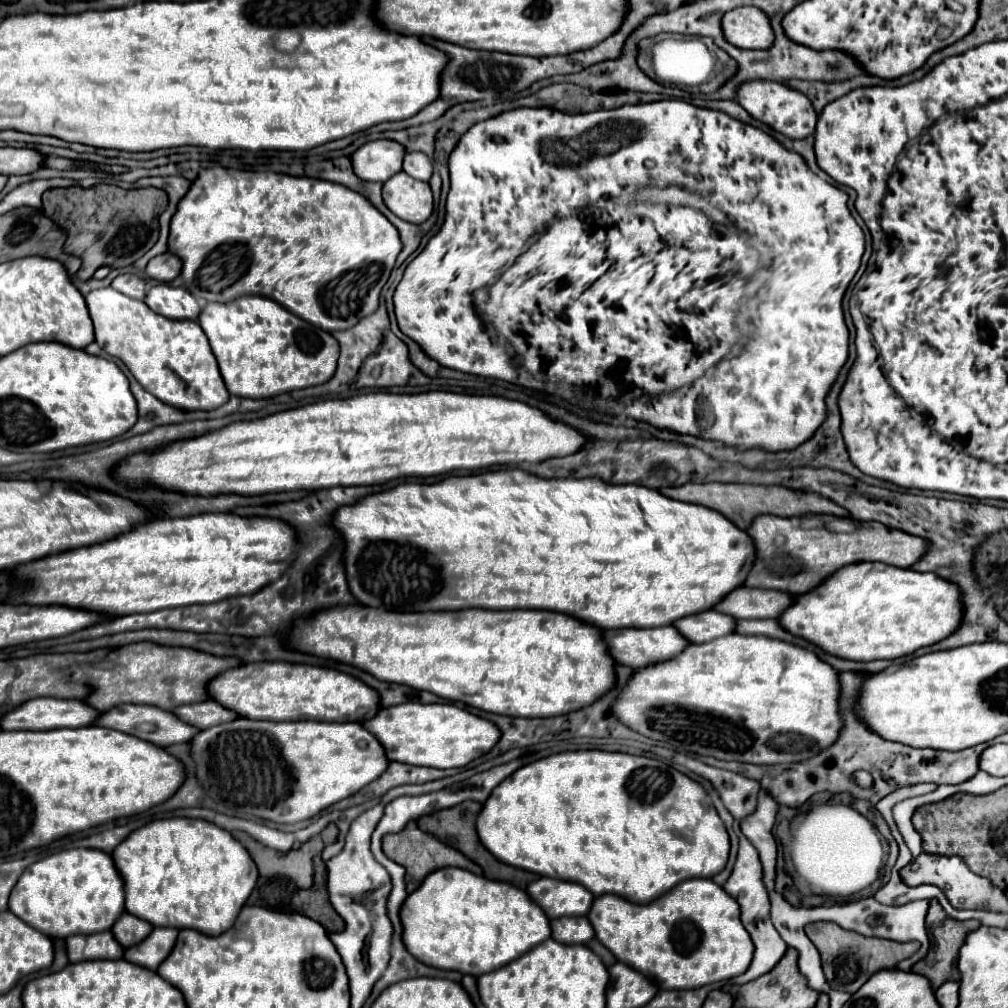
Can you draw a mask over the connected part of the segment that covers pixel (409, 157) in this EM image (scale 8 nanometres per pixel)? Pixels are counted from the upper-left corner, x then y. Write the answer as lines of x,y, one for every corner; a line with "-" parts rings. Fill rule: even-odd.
408,152
404,156
404,168
402,168
406,174
410,174
412,178
416,180
424,180
428,182
430,176
432,176
432,162
426,154
422,152

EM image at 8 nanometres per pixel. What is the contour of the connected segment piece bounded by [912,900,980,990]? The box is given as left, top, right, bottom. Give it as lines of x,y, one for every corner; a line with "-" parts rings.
930,900
930,908
928,908
928,914
926,914
926,930
930,934
930,950
928,950
928,956
924,960
920,960
918,964
912,966
912,972
916,974
922,974
930,980
932,988
940,988
946,980
954,980
958,982
960,980
960,974
958,974
958,968
956,968
956,960
958,960
958,950
960,946
964,944
966,936
980,928
980,924
976,920
966,920
966,922
956,922
952,918
948,918
942,910
942,906
936,902
936,900

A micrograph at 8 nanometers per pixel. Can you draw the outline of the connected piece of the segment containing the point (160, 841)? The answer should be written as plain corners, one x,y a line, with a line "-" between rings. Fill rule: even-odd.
154,820
120,842
112,860
124,880
128,914
136,914
152,926
194,928
212,936
232,926
258,878
256,864
246,848
206,820

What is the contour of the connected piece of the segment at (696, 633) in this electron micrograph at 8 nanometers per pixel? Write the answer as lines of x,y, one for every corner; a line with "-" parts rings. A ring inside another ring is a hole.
706,610
704,614
692,614
688,618
680,618
680,622
674,622
672,626
692,644
708,642
726,634
734,632
736,620
728,618
726,614
720,614
716,610

